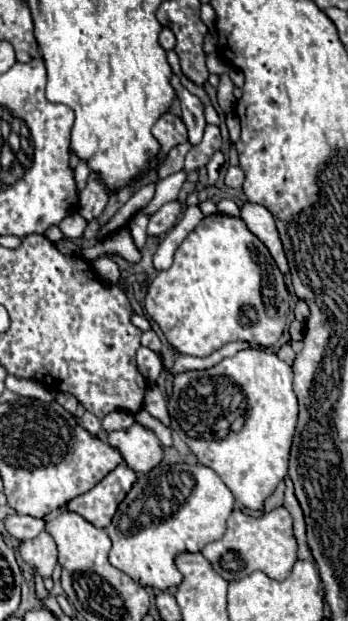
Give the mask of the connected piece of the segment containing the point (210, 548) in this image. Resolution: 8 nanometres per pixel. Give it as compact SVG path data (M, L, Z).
M277 507L277 509L273 509L273 511L269 511L261 517L249 517L249 515L241 513L239 509L235 509L231 513L231 517L227 519L227 525L229 527L227 527L225 537L205 545L203 551L201 551L211 561L213 569L221 577L225 577L227 581L239 581L239 579L251 575L253 571L263 571L271 579L285 579L291 573L293 563L297 561L297 541L295 541L295 535L293 535L293 519L291 519L291 515L285 507Z

